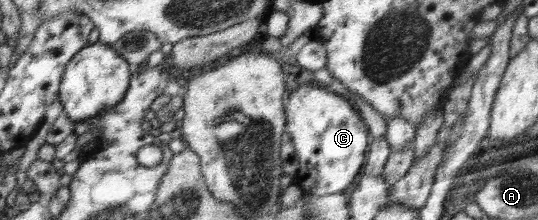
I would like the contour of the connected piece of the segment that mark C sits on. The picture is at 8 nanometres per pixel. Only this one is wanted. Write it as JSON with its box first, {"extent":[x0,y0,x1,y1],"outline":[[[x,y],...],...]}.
{"extent":[286,85,367,195],"outline":[[[302,85],[288,97],[286,130],[291,136],[299,160],[294,182],[303,193],[311,195],[335,194],[353,183],[365,159],[367,123],[353,111],[342,96],[319,89],[321,86]]]}

